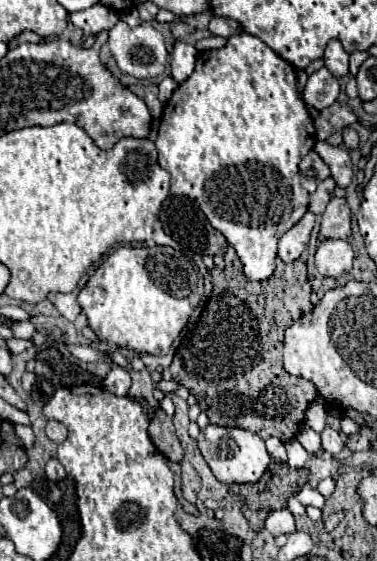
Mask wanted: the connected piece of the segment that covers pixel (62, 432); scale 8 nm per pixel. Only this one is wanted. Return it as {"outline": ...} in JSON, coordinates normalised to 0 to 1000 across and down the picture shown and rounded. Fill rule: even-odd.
{"outline":[[[127,750],[127,758],[122,758],[122,775],[127,775],[143,790],[164,790],[164,786],[175,783],[175,775],[180,775],[180,765],[175,765],[164,754],[154,754],[154,750]]]}

